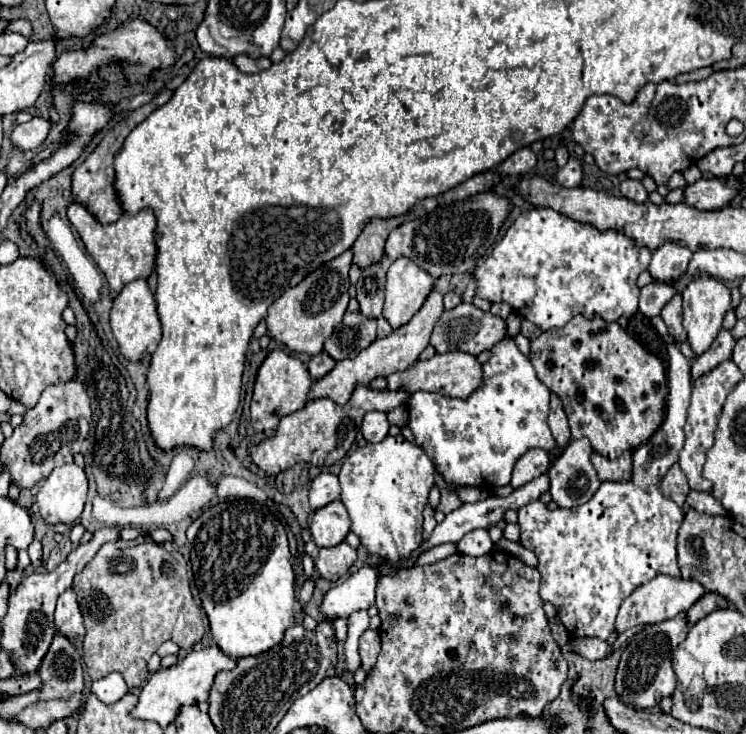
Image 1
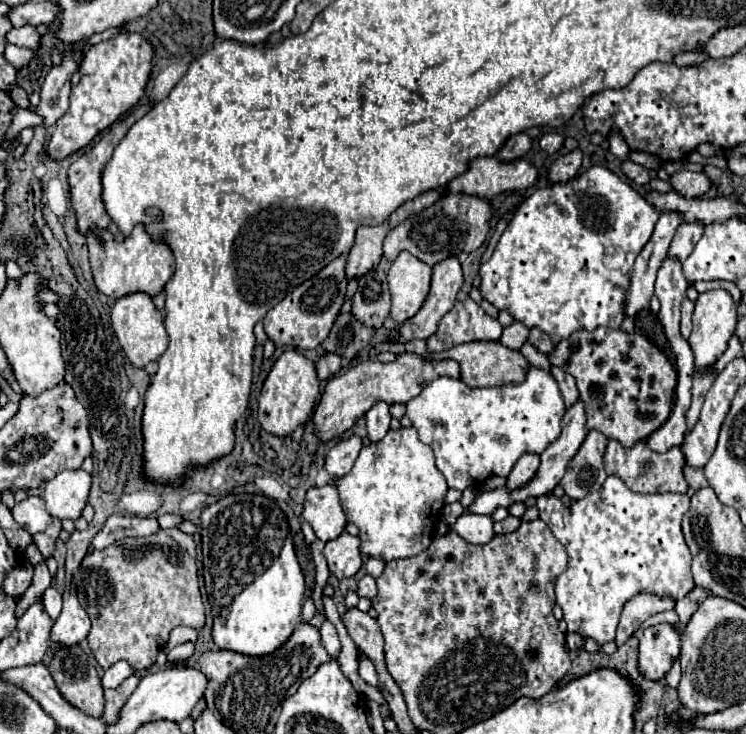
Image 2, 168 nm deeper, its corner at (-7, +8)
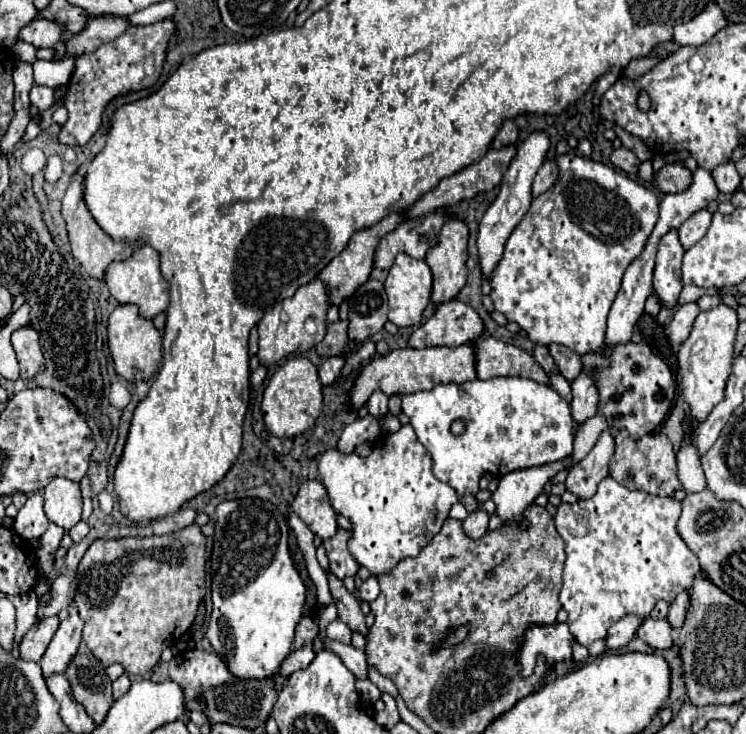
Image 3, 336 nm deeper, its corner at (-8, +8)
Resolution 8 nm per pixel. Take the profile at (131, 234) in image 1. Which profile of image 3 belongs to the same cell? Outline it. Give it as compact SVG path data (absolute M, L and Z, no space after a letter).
M150 245L136 247L134 253L126 261L112 261L106 269L104 283L108 285L112 297L118 303L138 305L140 315L148 319L154 319L158 313L162 313L170 301L170 287L160 271L160 253L152 249Z

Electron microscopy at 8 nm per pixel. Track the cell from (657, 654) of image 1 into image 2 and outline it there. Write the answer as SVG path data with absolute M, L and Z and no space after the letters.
M663 623L663 625L647 627L641 631L641 635L639 635L639 671L647 679L663 679L667 675L667 671L671 669L673 659L679 653L681 653L681 639L671 625Z

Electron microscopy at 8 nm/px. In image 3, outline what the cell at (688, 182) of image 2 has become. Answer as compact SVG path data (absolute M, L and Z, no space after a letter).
M668 163L656 173L656 185L662 193L682 193L692 185L692 171L682 163Z

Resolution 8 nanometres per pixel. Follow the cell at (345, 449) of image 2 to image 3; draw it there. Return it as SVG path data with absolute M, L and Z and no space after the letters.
M366 415L362 419L356 419L354 423L350 423L338 441L338 451L344 455L354 453L354 449L358 445L362 445L364 441L372 441L376 439L376 435L380 435L380 421L376 421L372 415Z

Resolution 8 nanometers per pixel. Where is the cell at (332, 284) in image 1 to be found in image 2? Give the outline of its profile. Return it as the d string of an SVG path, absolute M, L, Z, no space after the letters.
M341 255L333 259L325 269L321 269L315 277L301 283L293 293L289 293L283 301L279 301L263 319L267 337L275 343L275 347L293 347L293 349L315 349L323 339L327 339L335 317L345 301L345 259Z

